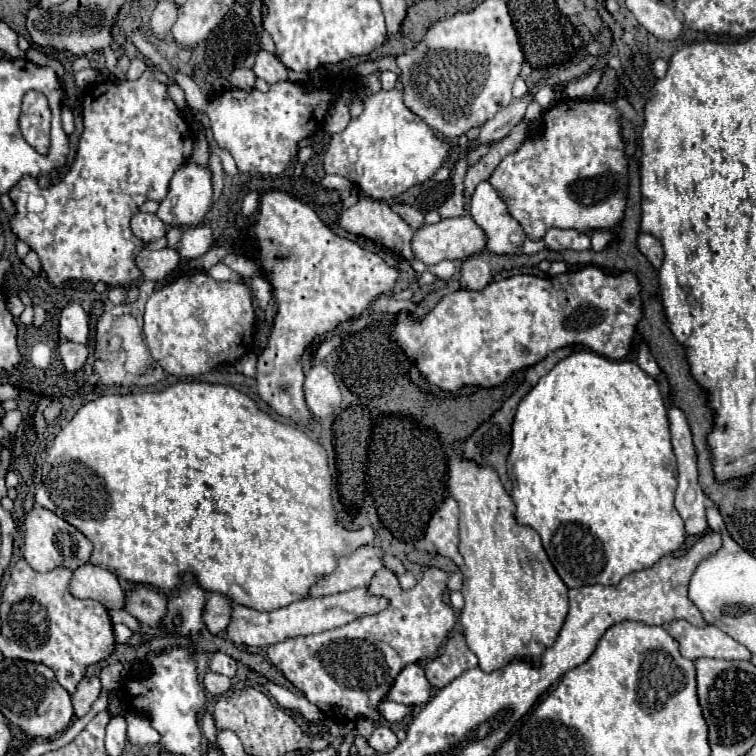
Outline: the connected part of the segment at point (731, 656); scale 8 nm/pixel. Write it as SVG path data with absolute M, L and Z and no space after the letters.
M676 620L666 626L672 638L680 642L680 654L688 660L696 658L724 658L724 660L750 660L752 654L746 646L722 632L718 626L692 626L686 620Z

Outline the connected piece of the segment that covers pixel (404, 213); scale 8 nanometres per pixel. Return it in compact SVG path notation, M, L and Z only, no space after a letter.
M392 204L392 210L402 216L412 230L418 230L422 224L424 224L424 214L420 210L416 210L414 206L408 206L408 204Z

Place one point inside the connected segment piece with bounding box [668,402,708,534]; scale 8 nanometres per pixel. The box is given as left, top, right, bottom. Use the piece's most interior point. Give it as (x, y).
(690, 501)

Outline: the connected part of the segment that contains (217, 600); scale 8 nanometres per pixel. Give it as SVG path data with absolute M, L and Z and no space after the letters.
M210 592L206 600L206 610L204 610L206 628L212 634L220 634L230 624L230 616L232 616L232 600L224 594Z

